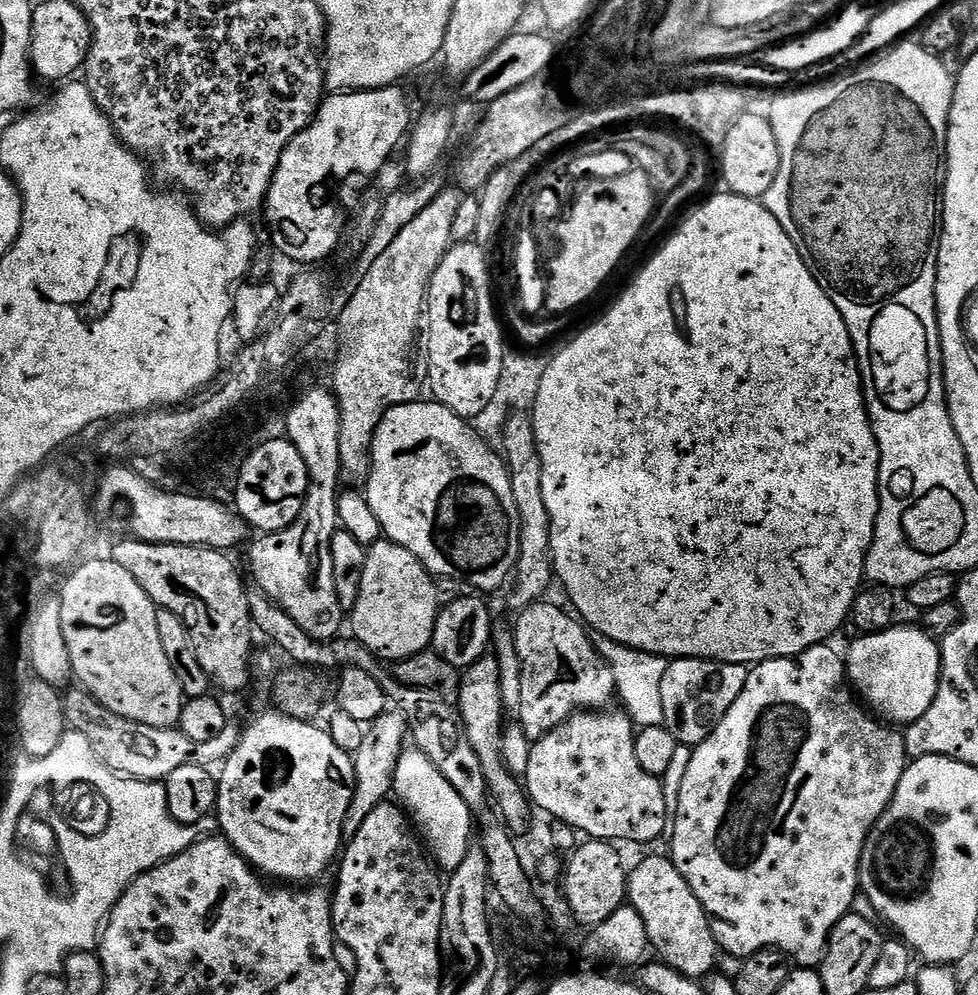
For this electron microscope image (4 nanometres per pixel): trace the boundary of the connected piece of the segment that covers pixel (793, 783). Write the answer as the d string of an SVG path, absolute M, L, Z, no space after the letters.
M827 643L816 644L797 656L779 656L776 660L763 660L749 671L746 686L742 694L738 694L734 706L730 706L726 718L718 722L714 734L710 734L706 742L692 748L690 764L678 794L677 816L672 818L675 833L670 845L670 859L678 874L686 878L690 890L694 890L698 902L702 902L702 906L711 917L712 933L717 945L723 951L725 948L732 956L740 956L739 958L753 956L763 948L774 948L783 952L785 957L793 961L796 959L800 963L797 965L804 970L819 969L828 949L828 935L834 930L834 926L838 926L840 919L852 912L852 903L856 894L860 892L862 850L866 846L872 827L888 809L888 804L894 798L894 790L898 790L898 782L904 769L910 763L904 745L904 732L873 718L861 707L846 683L845 657L841 653L839 656L834 649L828 647Z

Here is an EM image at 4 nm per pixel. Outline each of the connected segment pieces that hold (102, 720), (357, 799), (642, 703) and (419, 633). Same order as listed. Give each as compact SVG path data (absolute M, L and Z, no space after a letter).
M83 690L64 692L64 723L69 729L80 732L90 742L94 754L104 765L113 772L124 777L137 780L159 781L167 780L178 766L187 764L202 764L205 766L219 765L227 760L228 756L238 746L241 729L229 726L218 734L218 738L210 738L210 742L194 742L186 738L179 727L154 728L142 726L130 718L122 718L114 714L106 706L102 706L90 693Z
M386 710L373 720L361 735L359 750L353 755L355 786L352 791L350 810L343 819L344 839L351 839L377 805L383 803L393 791L394 776L399 757L406 748L410 721L397 710Z
M601 632L591 633L592 644L604 667L614 674L616 696L621 700L623 711L628 713L637 729L658 726L664 723L662 714L662 674L666 674L669 661L653 652L643 652L637 648L626 646L622 642L614 642Z
M387 538L371 545L367 554L358 602L350 609L351 631L374 656L384 662L404 660L407 656L425 651L432 643L438 611L433 577L410 550Z

